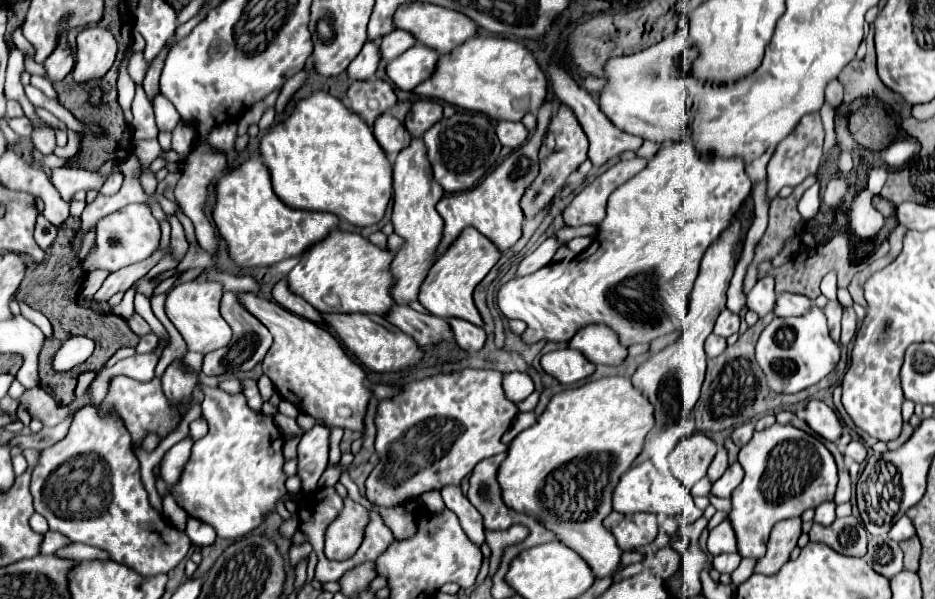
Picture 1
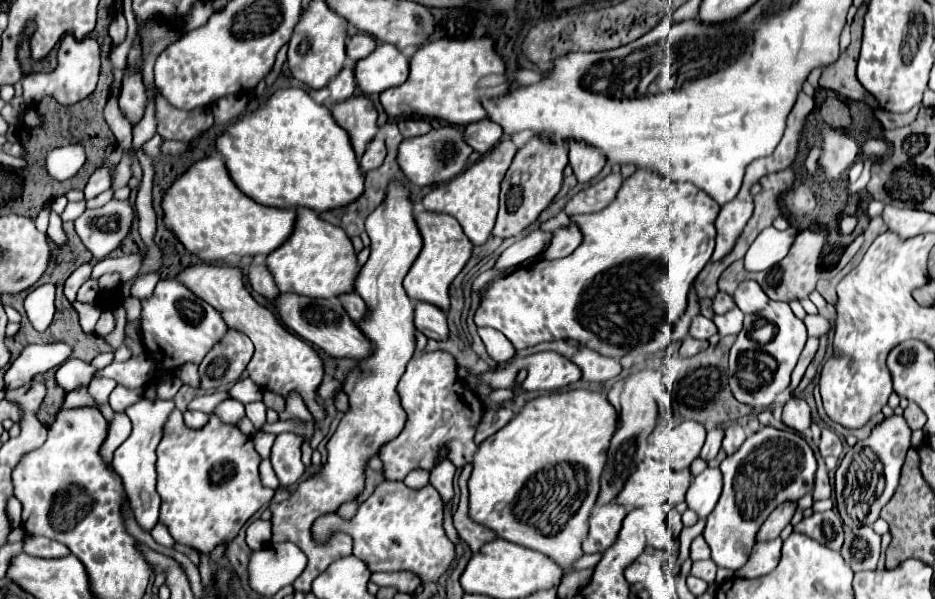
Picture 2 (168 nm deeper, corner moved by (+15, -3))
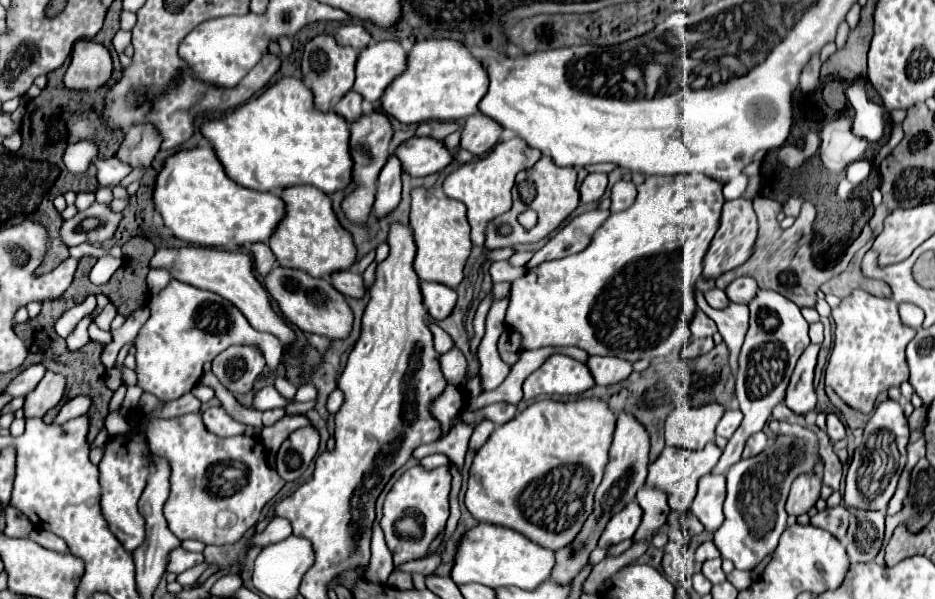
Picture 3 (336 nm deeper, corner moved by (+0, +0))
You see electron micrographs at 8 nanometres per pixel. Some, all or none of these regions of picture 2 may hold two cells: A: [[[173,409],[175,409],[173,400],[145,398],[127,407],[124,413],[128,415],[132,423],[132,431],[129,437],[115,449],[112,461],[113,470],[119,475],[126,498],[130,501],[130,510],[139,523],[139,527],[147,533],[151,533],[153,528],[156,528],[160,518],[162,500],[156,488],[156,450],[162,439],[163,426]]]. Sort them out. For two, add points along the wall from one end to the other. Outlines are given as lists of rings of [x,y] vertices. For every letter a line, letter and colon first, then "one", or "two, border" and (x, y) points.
A: one

